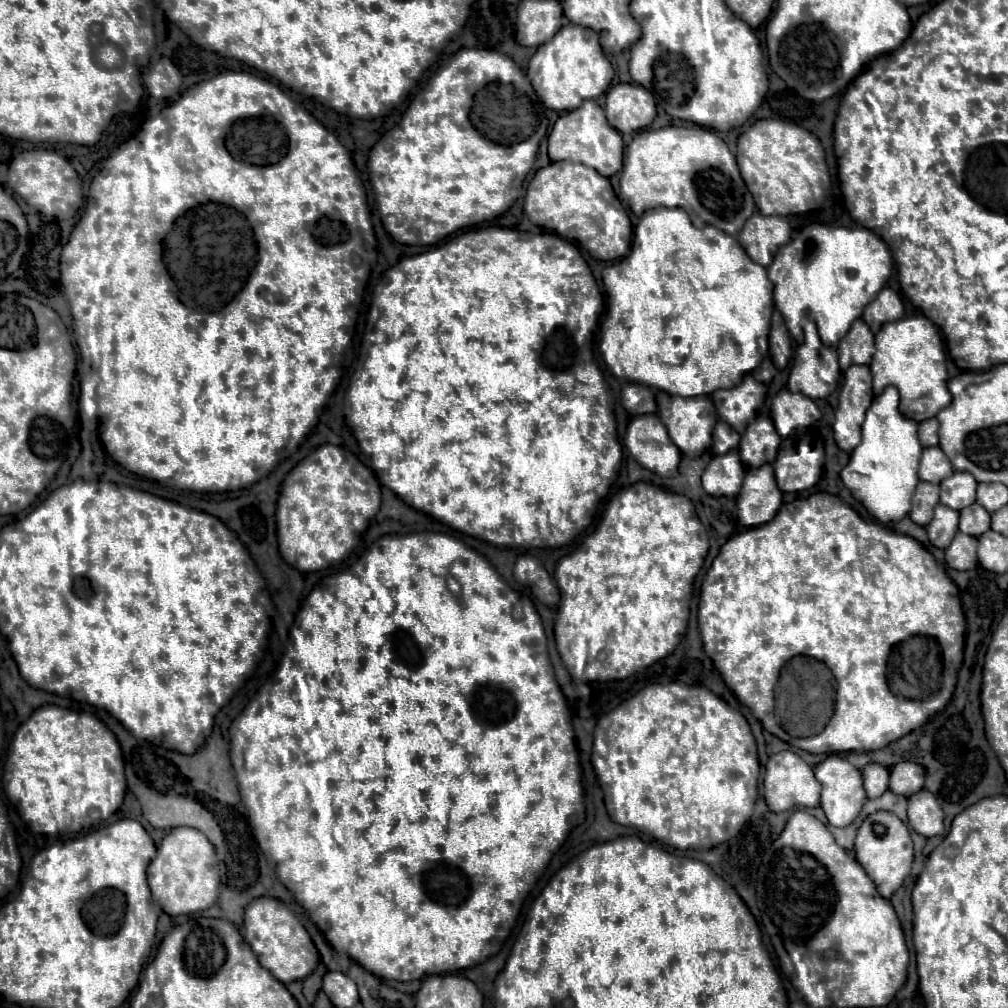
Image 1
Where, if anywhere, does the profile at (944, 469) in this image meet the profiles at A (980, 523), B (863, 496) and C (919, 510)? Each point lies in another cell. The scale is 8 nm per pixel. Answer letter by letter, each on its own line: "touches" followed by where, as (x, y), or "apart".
A: apart
B: touches (918, 464)
C: touches (929, 481)

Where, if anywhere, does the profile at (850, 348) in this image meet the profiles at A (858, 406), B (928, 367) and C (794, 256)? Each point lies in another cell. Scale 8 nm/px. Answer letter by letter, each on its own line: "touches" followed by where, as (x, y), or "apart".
A: touches (855, 363)
B: touches (875, 348)
C: touches (848, 330)

